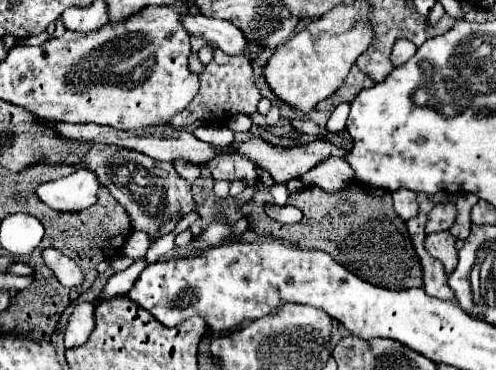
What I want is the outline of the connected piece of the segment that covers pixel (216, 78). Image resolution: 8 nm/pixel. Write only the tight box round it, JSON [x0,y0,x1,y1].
[170,48,262,128]

